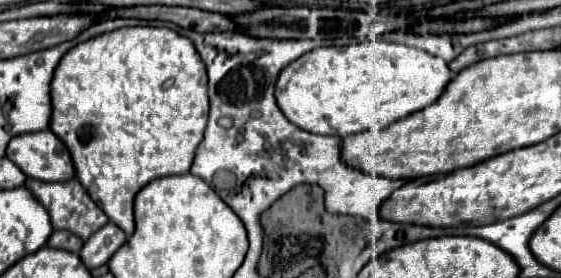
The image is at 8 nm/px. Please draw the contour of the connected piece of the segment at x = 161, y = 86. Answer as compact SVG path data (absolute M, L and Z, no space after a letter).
M121 27L121 29L115 29L111 33L103 33L99 37L93 37L85 43L77 43L73 49L67 51L67 55L61 57L59 65L55 67L55 75L51 79L51 107L53 107L53 111L51 111L49 129L69 149L79 183L87 189L91 199L95 199L95 203L99 203L99 207L103 207L107 217L117 227L121 227L127 237L131 237L133 229L135 229L135 221L133 221L133 199L135 199L135 195L153 179L187 173L191 163L193 163L195 149L201 143L203 131L205 131L205 125L207 125L207 111L209 111L207 71L205 71L205 65L203 65L199 53L195 51L193 43L187 37L175 33L173 29L167 29L167 27Z

